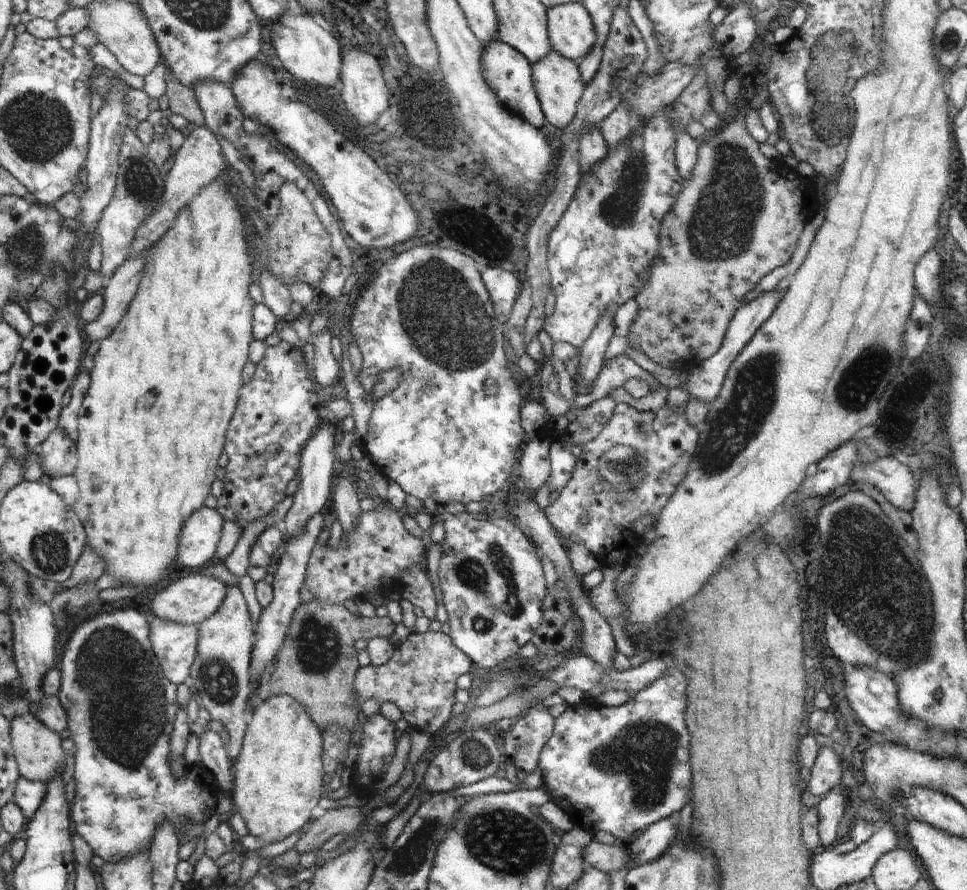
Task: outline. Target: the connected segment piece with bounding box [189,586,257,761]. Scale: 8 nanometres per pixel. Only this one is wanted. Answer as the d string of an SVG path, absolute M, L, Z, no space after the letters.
M238 586L228 587L220 608L212 616L198 623L196 628L197 651L190 667L189 684L199 706L206 708L211 718L220 721L229 732L230 739L225 744L225 749L232 761L236 761L251 710L251 658L257 641L248 605Z

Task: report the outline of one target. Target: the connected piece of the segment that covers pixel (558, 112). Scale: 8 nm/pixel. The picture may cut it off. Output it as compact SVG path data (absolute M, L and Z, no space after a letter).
M552 50L541 61L532 63L531 69L534 88L546 120L562 130L573 121L586 85L578 66L572 59Z

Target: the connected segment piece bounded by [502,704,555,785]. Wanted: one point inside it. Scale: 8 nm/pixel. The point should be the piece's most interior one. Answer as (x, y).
(524, 742)

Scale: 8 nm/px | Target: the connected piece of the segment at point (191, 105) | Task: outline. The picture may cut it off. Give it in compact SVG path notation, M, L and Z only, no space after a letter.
M168 68L166 84L165 94L169 100L170 110L174 114L186 118L190 127L204 125L205 116L198 104L193 88L179 83L179 80L170 74Z

